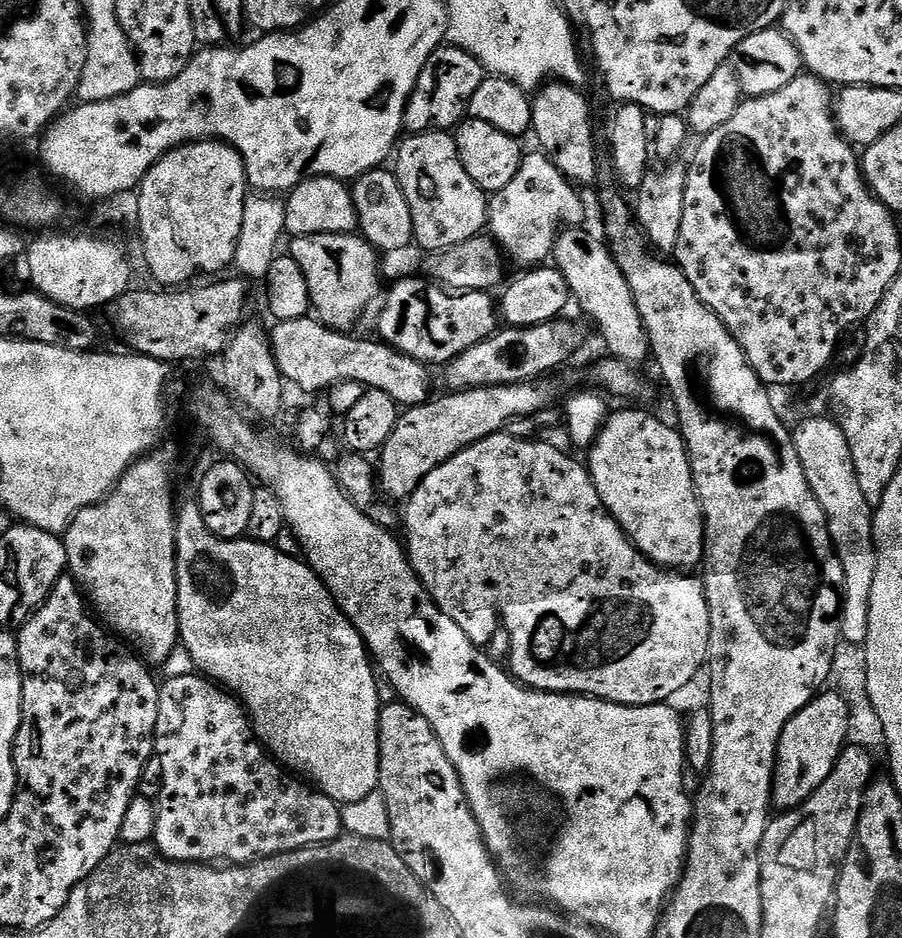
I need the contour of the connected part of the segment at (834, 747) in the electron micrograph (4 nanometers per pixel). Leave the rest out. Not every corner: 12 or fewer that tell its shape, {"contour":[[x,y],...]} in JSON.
{"contour":[[819,693],[783,727],[772,804],[801,806],[846,746],[844,699]]}

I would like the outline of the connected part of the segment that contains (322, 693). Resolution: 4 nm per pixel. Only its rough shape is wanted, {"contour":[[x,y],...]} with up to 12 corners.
{"contour":[[176,517],[180,644],[343,806],[380,783],[368,647],[303,559]]}

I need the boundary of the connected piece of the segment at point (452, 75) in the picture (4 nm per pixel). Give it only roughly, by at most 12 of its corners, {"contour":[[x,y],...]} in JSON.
{"contour":[[461,48],[430,54],[404,107],[409,133],[448,132],[486,79]]}

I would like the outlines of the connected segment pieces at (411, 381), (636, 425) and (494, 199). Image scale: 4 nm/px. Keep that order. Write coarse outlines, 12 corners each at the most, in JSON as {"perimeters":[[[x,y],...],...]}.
{"perimeters":[[[311,315],[273,323],[274,360],[309,394],[358,382],[400,406],[429,365]],[[613,411],[586,467],[642,555],[703,561],[684,439]],[[543,151],[488,201],[487,231],[517,269],[543,265],[584,204]]]}

